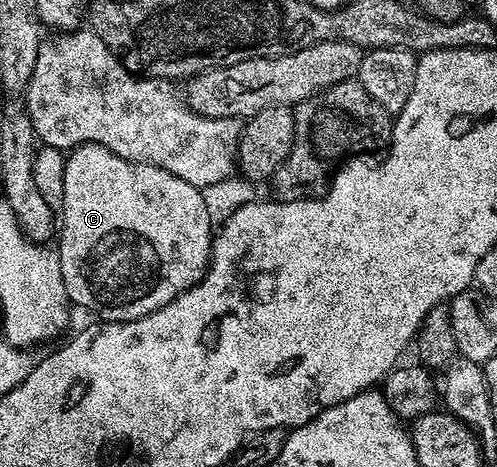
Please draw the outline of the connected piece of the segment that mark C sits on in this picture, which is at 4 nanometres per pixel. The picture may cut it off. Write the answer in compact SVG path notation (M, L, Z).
M84 145L76 147L66 156L63 165L63 197L61 200L61 206L63 206L63 228L59 231L59 247L57 246L57 254L59 256L59 264L61 265L61 277L63 278L63 288L67 291L67 298L72 304L75 303L79 307L84 307L91 315L96 315L96 320L105 323L128 323L134 319L140 319L145 317L149 313L153 313L157 309L161 309L165 305L169 305L169 301L173 301L181 293L185 293L194 287L195 284L200 283L203 280L204 275L207 273L207 262L211 260L211 241L213 238L213 220L210 210L207 205L207 201L204 192L200 188L194 187L187 181L183 181L180 177L175 177L173 173L166 172L165 169L155 168L152 164L145 163L130 163L128 159L122 159L117 157L109 149L104 147L97 147L94 145Z

